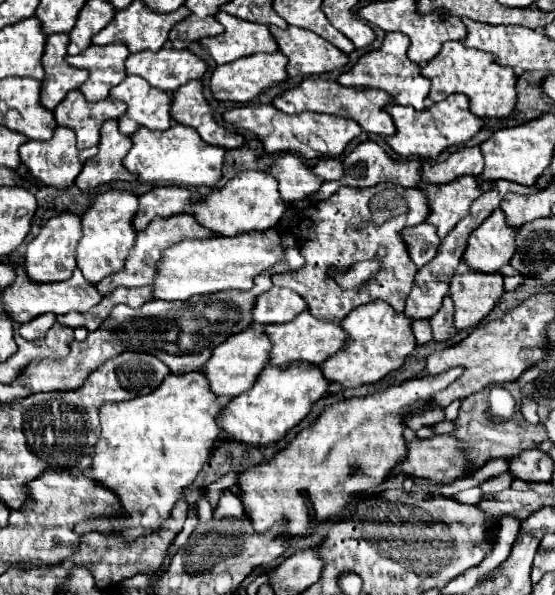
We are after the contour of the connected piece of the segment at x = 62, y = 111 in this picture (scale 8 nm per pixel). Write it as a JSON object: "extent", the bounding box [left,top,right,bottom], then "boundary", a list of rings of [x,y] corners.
{"extent":[54,90,126,150],"boundary":[[[72,90],[66,94],[66,98],[54,108],[54,118],[56,118],[56,126],[66,126],[70,130],[74,130],[76,134],[76,148],[84,150],[90,146],[96,146],[100,140],[100,126],[106,120],[116,120],[126,112],[126,104],[122,102],[112,102],[112,100],[100,100],[100,102],[86,102],[84,96],[78,90]]]}

